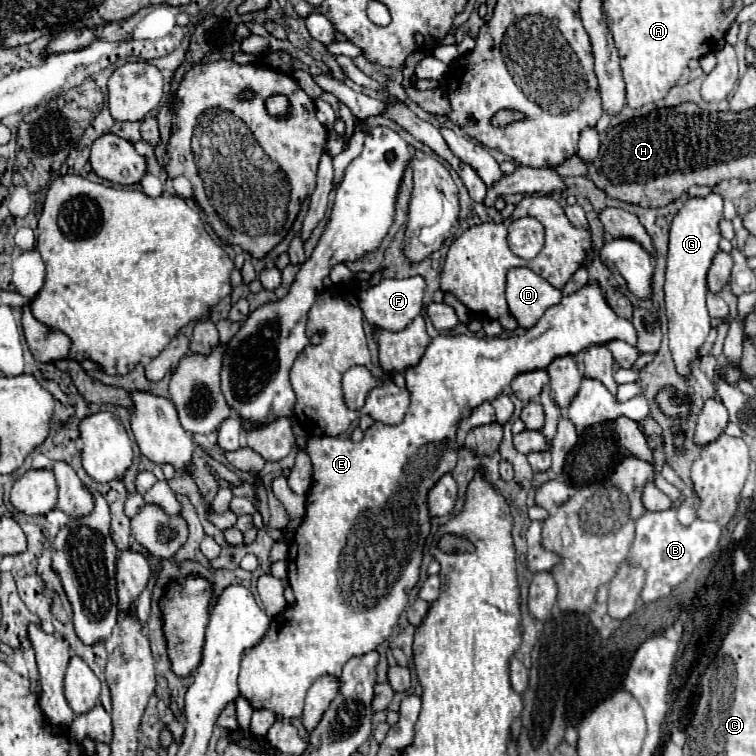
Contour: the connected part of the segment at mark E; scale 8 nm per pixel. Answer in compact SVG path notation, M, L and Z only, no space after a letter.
M592 283L574 295L562 297L562 301L556 307L550 307L534 327L508 339L440 333L430 341L420 363L404 371L412 401L400 425L384 425L376 421L358 443L340 437L310 437L306 441L306 453L312 459L312 485L306 493L304 521L298 525L294 539L290 541L290 553L286 559L294 603L286 605L270 621L268 633L254 647L244 651L238 677L240 695L248 699L254 709L270 709L284 719L300 717L304 697L316 679L324 675L338 679L342 665L350 657L374 651L386 641L392 635L400 613L406 609L408 593L420 579L424 543L430 535L426 497L440 477L456 467L456 453L460 449L456 443L458 423L484 401L492 403L508 391L516 375L546 369L558 355L574 355L612 339L622 339L634 345L636 329L630 321L618 317L610 309L600 285Z

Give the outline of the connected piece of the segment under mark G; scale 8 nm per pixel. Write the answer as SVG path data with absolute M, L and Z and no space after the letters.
M710 193L708 197L694 197L690 201L684 203L684 207L680 209L680 213L676 215L676 219L672 221L670 227L670 249L668 249L668 267L666 267L666 283L664 283L664 291L666 291L666 315L668 315L668 339L670 339L670 353L676 365L676 373L686 379L690 377L692 365L698 361L698 351L702 349L708 333L710 333L710 317L706 311L706 273L710 269L710 263L714 259L714 255L720 251L718 243L720 243L720 229L718 223L722 219L722 197L716 193Z

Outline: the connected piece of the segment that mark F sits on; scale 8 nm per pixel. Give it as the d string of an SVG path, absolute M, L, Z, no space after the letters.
M416 275L416 277L406 277L406 279L382 279L378 285L366 289L360 293L360 309L368 323L380 325L390 331L400 331L404 329L416 315L422 313L422 297L426 291L426 279Z

